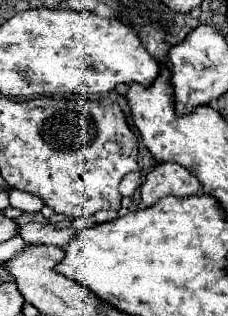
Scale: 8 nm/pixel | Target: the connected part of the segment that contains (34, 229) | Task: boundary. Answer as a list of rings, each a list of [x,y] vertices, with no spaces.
[[[25,224],[21,226],[21,238],[27,244],[53,244],[53,246],[65,246],[71,238],[75,238],[75,228],[63,228],[57,230],[51,224]]]

